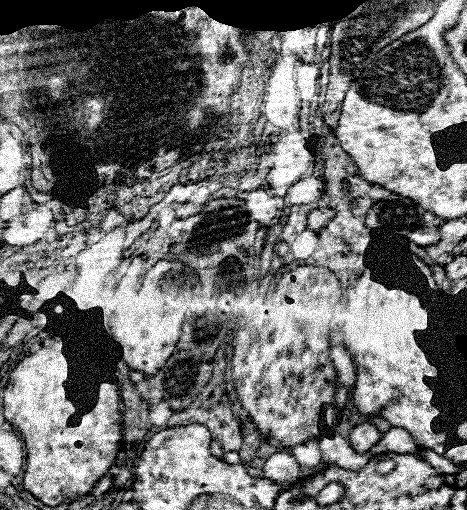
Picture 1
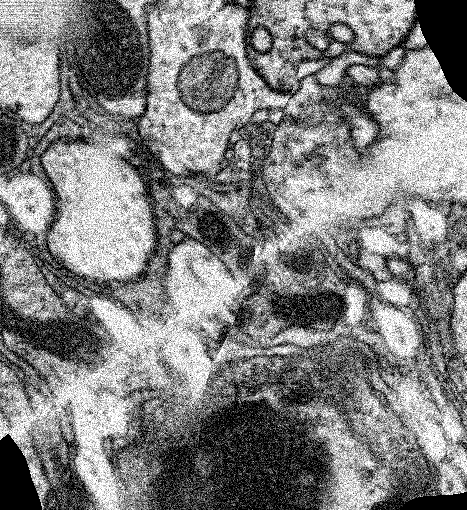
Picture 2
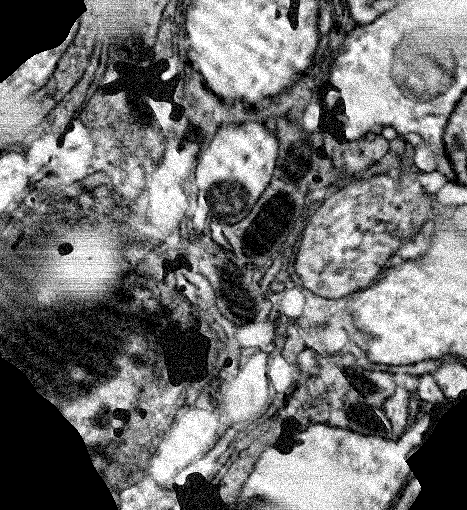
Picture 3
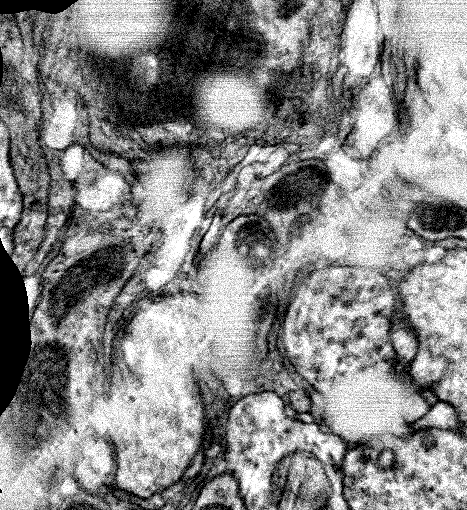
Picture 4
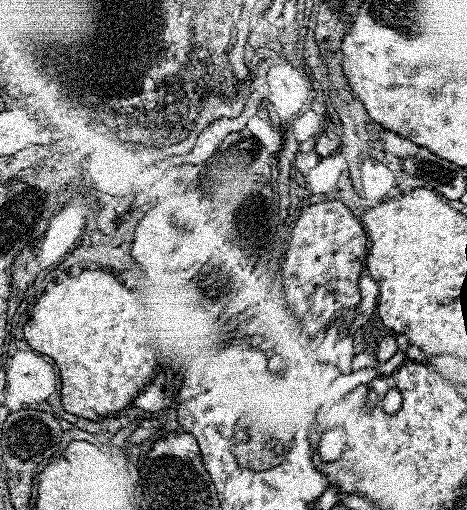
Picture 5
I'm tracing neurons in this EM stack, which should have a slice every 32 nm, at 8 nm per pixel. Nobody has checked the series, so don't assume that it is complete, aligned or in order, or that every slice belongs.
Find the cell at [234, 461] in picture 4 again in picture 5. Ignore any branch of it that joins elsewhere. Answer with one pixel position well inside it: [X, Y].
[264, 508]

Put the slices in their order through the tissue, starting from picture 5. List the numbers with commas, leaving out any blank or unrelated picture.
5, 2, 3, 1, 4

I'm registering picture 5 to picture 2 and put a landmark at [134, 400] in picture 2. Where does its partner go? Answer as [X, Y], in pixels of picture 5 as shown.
[40, 136]

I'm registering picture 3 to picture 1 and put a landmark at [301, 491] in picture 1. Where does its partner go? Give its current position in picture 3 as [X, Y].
[454, 149]

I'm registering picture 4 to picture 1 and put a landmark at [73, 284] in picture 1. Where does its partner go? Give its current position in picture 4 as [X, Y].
[161, 241]

